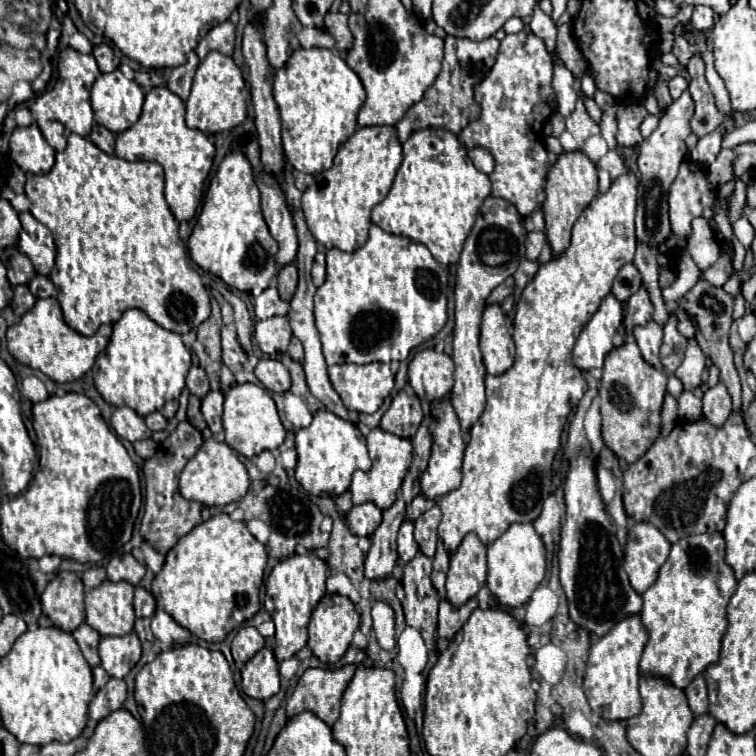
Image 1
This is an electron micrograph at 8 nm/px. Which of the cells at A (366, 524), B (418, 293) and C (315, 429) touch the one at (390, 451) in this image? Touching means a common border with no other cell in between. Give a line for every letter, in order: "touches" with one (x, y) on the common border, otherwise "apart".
A: touches (371, 501)
B: apart
C: touches (360, 469)

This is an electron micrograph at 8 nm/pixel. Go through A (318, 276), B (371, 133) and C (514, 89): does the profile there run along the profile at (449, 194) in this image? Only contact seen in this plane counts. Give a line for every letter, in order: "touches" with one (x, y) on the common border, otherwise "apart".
A: apart
B: touches (391, 184)
C: touches (463, 142)

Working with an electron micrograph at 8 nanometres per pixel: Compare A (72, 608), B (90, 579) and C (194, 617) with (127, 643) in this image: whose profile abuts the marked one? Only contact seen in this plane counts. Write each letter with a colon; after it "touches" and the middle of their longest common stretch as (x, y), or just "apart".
A: apart
B: apart
C: apart

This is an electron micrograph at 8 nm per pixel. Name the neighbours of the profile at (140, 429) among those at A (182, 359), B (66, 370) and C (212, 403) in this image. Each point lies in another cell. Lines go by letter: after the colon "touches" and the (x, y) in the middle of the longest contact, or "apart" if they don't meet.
A: touches (130, 408)
B: apart
C: apart

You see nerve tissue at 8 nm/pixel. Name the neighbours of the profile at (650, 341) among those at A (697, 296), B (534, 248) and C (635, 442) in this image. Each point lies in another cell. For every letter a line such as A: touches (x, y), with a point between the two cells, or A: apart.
A: apart
B: apart
C: touches (642, 355)

